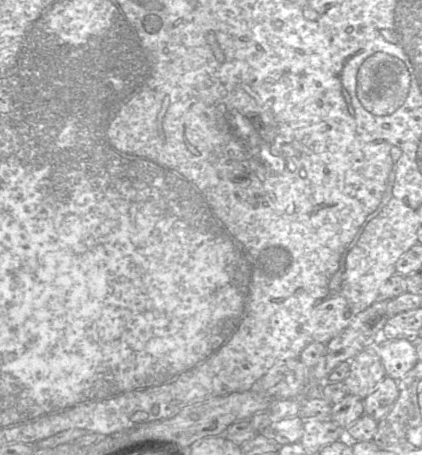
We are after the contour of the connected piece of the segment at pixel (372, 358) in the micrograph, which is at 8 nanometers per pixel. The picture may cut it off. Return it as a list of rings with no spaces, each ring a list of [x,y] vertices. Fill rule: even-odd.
[[[370,346],[350,360],[350,371],[343,381],[350,394],[364,399],[371,394],[386,372],[376,346]]]

